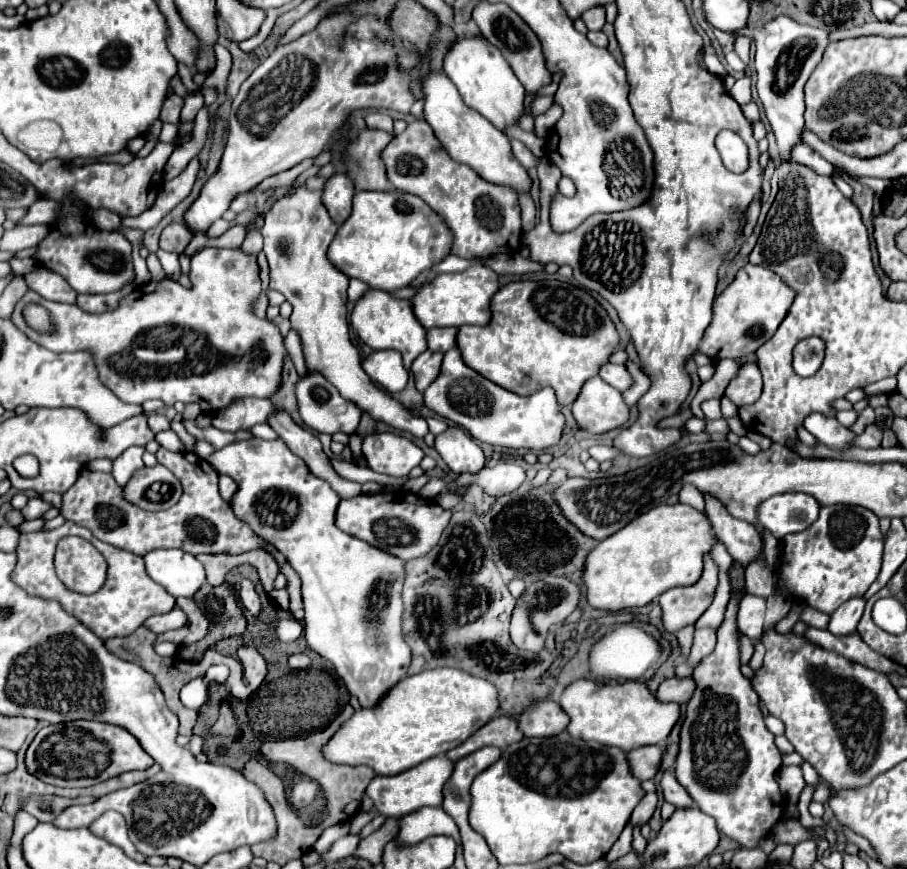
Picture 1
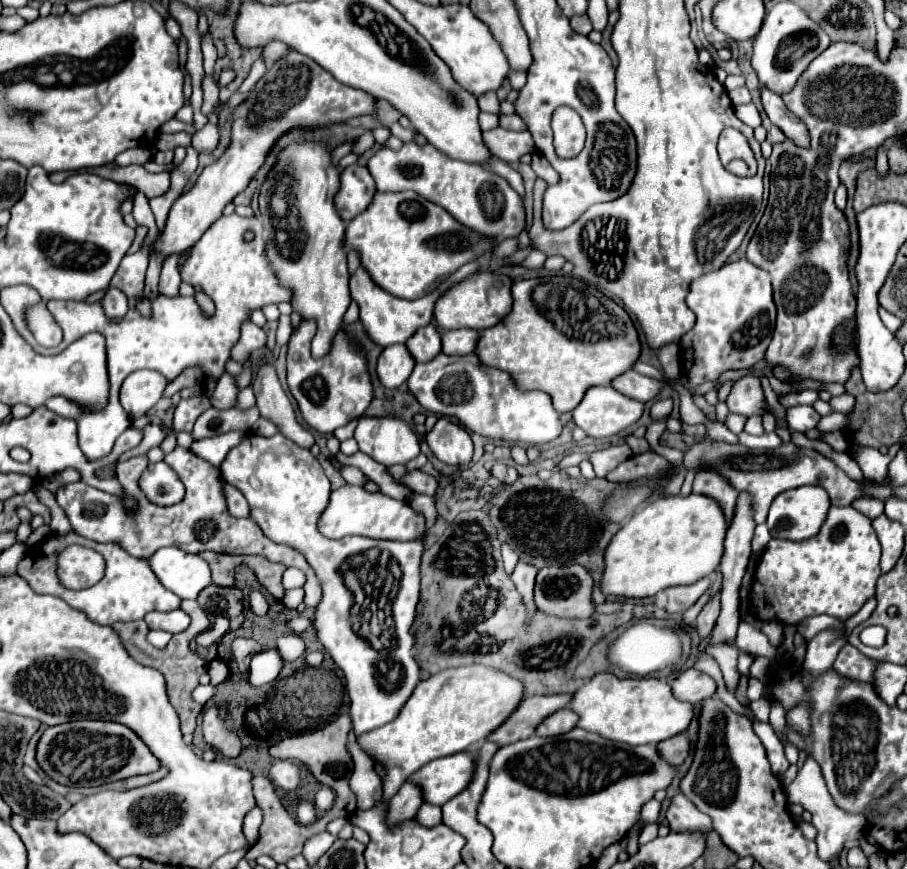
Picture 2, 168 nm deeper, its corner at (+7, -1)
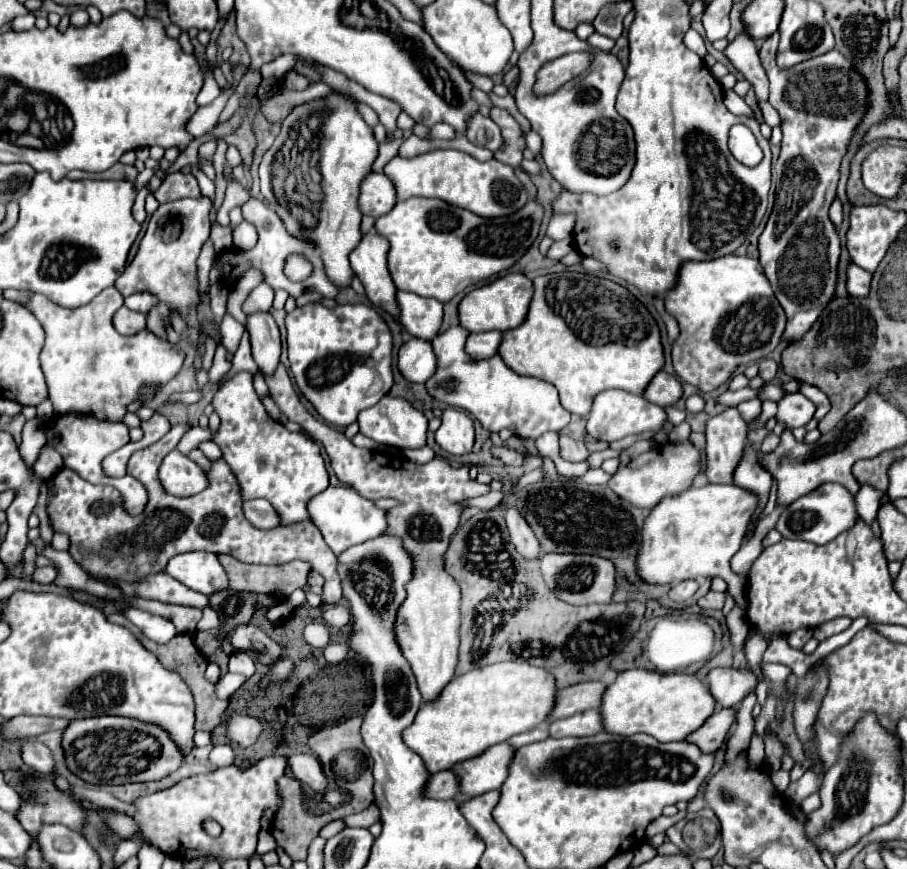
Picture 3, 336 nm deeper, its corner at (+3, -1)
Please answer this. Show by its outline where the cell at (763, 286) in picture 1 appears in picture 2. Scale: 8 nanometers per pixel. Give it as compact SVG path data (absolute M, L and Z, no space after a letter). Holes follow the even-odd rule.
M748 260L728 262L720 270L696 278L686 296L686 304L696 314L696 324L680 340L680 362L688 390L716 380L726 370L750 368L764 358L776 322L768 272Z

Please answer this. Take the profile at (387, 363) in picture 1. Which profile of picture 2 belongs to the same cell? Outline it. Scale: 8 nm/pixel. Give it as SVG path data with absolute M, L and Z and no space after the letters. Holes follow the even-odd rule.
M392 344L378 358L378 378L386 388L398 388L408 380L414 366L416 360L408 348L404 344Z

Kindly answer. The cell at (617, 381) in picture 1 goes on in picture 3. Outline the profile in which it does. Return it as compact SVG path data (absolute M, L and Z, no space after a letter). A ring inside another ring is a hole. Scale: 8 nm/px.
M660 370L644 390L644 398L658 406L672 406L682 396L682 384L678 378Z

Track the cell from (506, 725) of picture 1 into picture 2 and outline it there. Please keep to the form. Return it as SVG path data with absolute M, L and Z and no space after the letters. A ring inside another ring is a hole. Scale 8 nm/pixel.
M554 694L554 696L530 696L524 698L518 706L518 710L492 734L488 740L498 742L500 746L518 742L522 738L528 738L536 732L536 726L554 714L554 710L568 708L568 700L572 700L572 694Z

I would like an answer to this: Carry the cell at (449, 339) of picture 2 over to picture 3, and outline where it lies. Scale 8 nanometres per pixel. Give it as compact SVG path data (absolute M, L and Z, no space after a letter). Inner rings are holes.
M478 332L478 334L468 334L466 338L466 354L472 360L482 360L482 358L490 358L496 354L498 344L500 344L502 332Z

